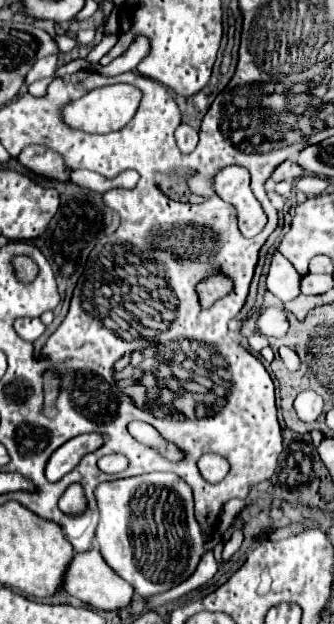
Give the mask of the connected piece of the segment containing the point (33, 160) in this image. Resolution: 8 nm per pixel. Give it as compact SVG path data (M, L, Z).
M29 146L25 148L25 152L21 152L21 156L17 156L17 160L37 176L45 176L59 182L69 180L69 170L65 168L61 156L57 156L57 152L49 152L49 148Z

